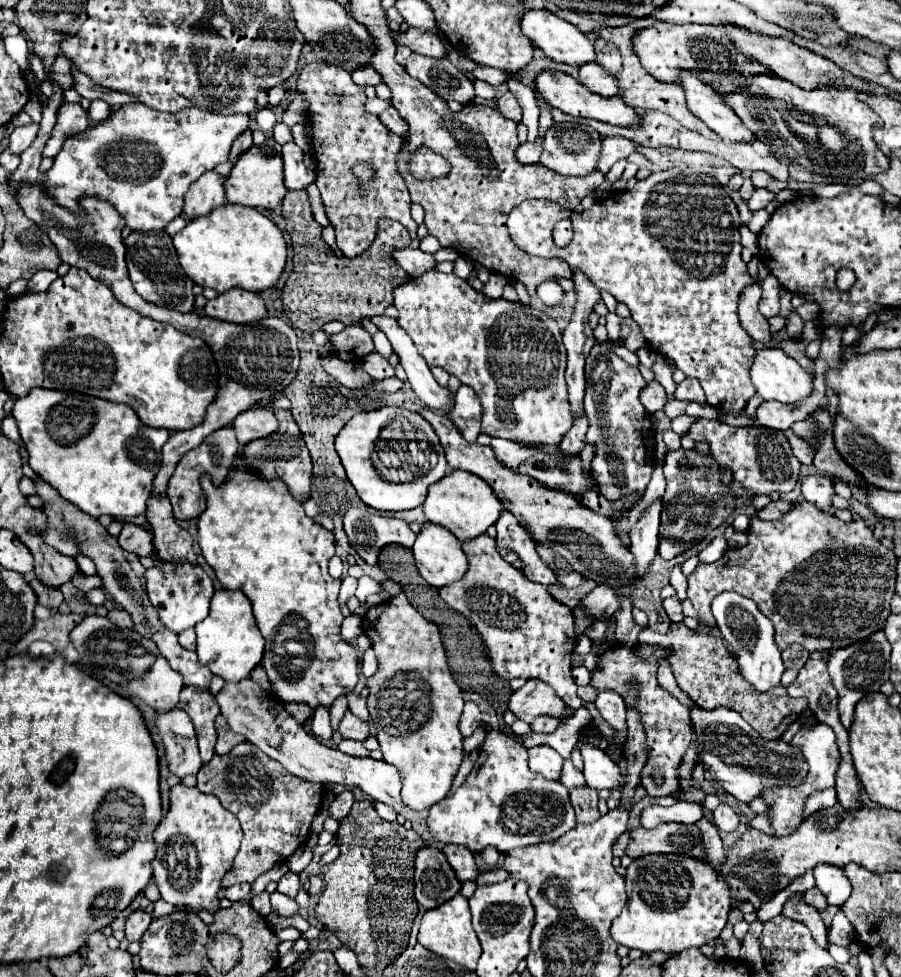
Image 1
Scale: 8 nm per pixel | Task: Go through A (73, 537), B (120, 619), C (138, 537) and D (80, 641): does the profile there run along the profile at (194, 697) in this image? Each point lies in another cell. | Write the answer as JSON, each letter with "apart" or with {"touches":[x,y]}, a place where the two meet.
{"A":{"touches":[197,687]},"B":"apart","C":"apart","D":{"touches":[179,695]}}

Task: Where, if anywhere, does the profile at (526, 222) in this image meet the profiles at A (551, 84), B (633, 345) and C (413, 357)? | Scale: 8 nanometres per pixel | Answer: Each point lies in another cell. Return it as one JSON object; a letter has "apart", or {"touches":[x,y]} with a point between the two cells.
{"A":"apart","B":{"touches":[643,334]},"C":"apart"}

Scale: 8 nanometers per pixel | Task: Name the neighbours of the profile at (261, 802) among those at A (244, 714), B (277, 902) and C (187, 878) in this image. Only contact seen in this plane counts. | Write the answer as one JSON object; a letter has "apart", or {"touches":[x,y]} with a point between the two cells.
{"A":{"touches":[282,765]},"B":"apart","C":{"touches":[238,822]}}

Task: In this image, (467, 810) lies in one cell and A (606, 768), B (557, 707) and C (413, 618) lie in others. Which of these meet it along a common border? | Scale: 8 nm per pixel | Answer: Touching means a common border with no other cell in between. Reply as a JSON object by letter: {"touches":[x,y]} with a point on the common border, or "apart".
{"A":"apart","B":"apart","C":{"touches":[438,801]}}

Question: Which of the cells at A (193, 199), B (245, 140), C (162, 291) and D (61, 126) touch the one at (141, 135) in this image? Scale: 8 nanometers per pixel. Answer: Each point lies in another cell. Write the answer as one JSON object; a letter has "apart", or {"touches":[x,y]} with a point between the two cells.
{"A":{"touches":[190,188]},"B":{"touches":[235,140]},"C":{"touches":[147,231]},"D":{"touches":[71,136]}}

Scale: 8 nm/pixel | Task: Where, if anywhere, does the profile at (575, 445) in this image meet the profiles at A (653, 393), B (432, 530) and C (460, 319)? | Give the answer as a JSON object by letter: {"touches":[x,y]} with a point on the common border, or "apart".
{"A":"apart","B":"apart","C":{"touches":[568,429]}}

